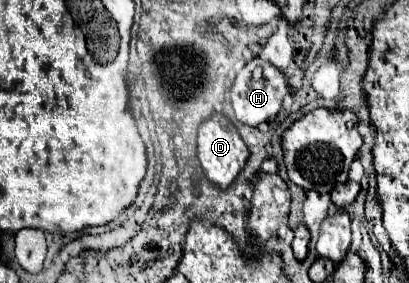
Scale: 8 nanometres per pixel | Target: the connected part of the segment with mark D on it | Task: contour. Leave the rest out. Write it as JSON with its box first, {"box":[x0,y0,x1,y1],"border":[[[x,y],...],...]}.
{"box":[197,112,249,188],"border":[[[217,112],[199,126],[199,148],[197,150],[199,150],[199,160],[201,160],[205,176],[219,188],[229,188],[233,180],[237,178],[237,174],[241,172],[241,168],[245,166],[245,160],[249,158],[249,150],[245,142],[241,140],[233,122],[227,116],[217,114]]]}

